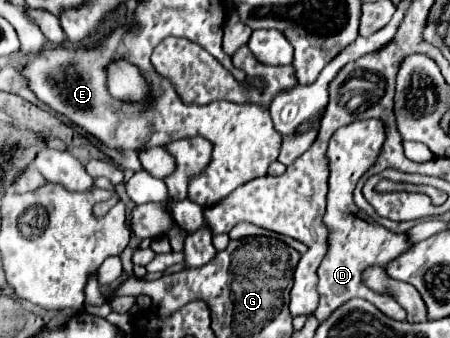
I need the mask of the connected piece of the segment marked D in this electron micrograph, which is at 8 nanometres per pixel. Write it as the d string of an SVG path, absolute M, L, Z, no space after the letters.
M365 119L365 121L353 121L347 127L341 127L333 133L329 143L329 195L327 195L327 213L325 213L325 225L331 229L329 235L329 251L319 267L319 307L315 309L315 317L319 321L325 321L339 305L347 303L353 297L367 299L373 303L381 313L387 313L387 317L403 321L405 309L395 301L395 297L387 293L377 293L365 287L363 283L363 271L371 265L387 267L395 257L405 253L413 243L407 241L407 235L393 233L385 229L383 225L375 223L371 217L367 217L353 201L353 189L361 175L377 163L377 157L381 153L381 147L385 143L385 127L379 119Z

